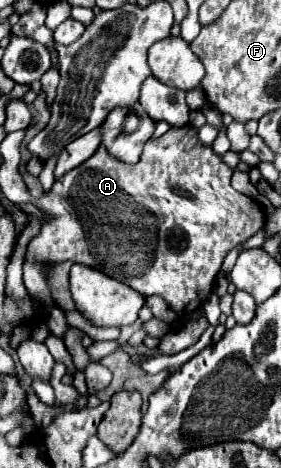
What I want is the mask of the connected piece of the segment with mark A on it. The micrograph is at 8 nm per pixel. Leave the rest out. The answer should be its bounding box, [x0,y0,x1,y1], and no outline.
[23,126,265,314]

